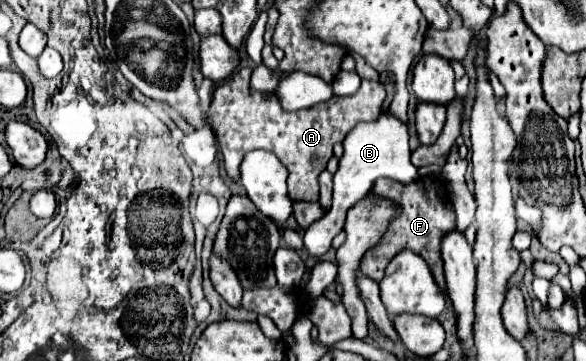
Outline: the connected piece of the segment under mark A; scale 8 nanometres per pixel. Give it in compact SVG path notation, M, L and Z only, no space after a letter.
M239 69L237 73L233 73L225 83L221 83L215 93L213 93L213 101L211 105L203 111L207 117L207 123L211 125L211 129L215 129L217 133L217 141L223 153L223 161L225 161L225 169L229 173L229 177L239 179L239 165L245 157L245 153L249 153L251 149L265 149L271 151L279 157L279 161L287 167L289 177L287 177L287 187L289 187L289 197L293 201L317 201L319 199L319 173L325 171L327 161L333 157L333 145L335 143L343 143L343 139L347 137L347 133L361 121L375 121L381 115L381 105L385 101L385 87L381 81L371 81L371 79L361 79L361 87L355 91L355 95L349 97L333 97L321 105L313 105L309 109L301 109L301 111L285 111L281 109L275 93L271 93L269 97L265 97L263 93L249 93L249 79L251 79L251 69Z

